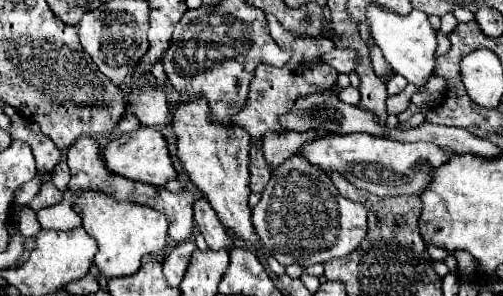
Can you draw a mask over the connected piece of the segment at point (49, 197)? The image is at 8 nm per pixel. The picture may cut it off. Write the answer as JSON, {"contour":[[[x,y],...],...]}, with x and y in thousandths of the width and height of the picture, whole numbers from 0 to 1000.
{"contour":[[[89,618],[82,632],[82,645],[54,686],[54,699],[66,713],[78,713],[85,699],[101,699],[101,693],[121,686],[121,679],[125,679],[125,652],[105,618]]]}

